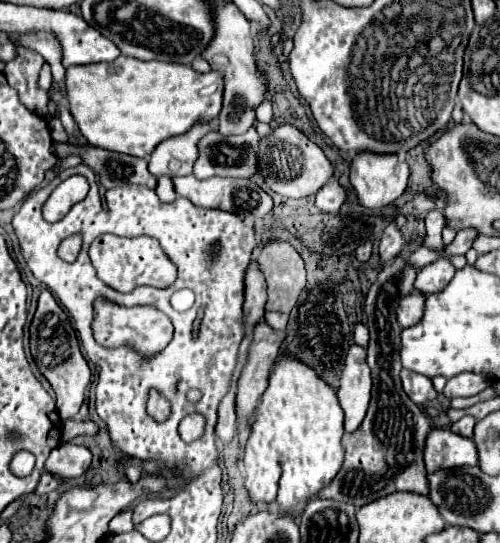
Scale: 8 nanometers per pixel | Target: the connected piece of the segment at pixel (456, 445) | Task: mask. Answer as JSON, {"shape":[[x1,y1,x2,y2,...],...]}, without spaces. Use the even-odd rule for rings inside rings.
{"shape":[[433,429,427,437,425,447,425,463,427,471,439,471,439,469,455,469,463,465,477,465,477,447,473,439,457,435,449,429]]}

